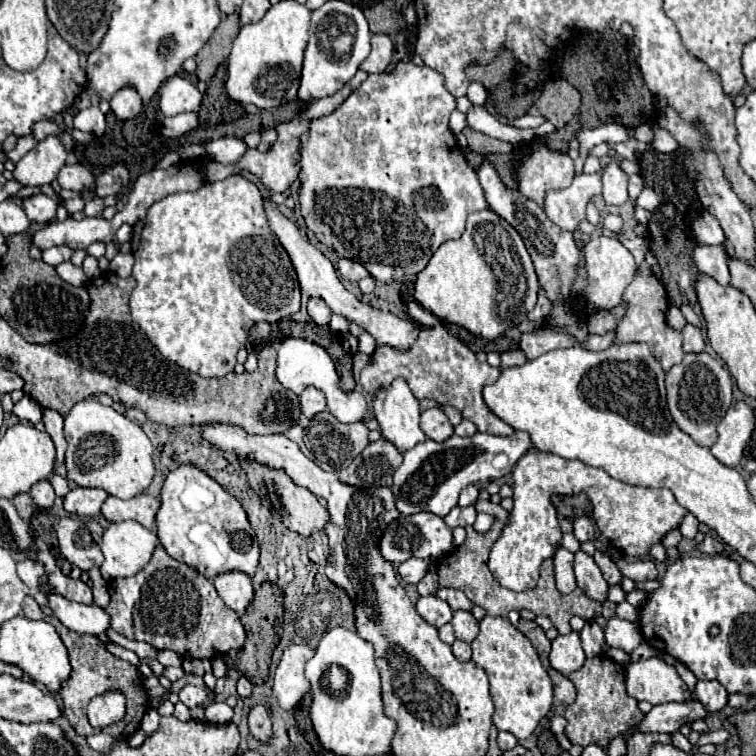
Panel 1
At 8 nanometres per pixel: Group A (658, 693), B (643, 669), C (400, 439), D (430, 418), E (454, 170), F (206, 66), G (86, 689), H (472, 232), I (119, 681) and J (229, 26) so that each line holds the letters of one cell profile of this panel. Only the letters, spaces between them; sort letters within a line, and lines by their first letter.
A B
C
D
E
F J
G I
H

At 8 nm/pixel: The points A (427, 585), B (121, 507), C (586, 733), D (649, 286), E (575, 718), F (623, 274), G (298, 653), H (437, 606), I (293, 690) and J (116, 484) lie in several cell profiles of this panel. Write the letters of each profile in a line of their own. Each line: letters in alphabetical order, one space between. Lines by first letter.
A
B
C E
D
F
G I
H
J

